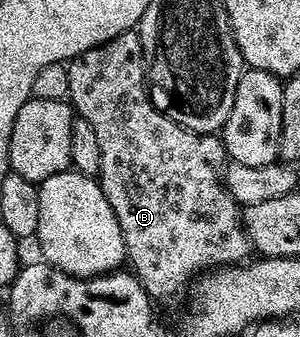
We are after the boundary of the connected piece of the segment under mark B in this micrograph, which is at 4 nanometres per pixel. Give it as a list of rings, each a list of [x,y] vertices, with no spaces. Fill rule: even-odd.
[[[126,30],[113,40],[105,40],[105,44],[97,44],[89,48],[89,52],[81,52],[76,58],[72,58],[66,63],[69,72],[69,99],[74,113],[83,118],[93,128],[93,133],[97,136],[97,145],[101,147],[101,164],[97,181],[101,192],[105,192],[105,200],[109,200],[109,208],[117,216],[117,224],[121,224],[121,236],[125,236],[125,248],[127,249],[127,262],[139,283],[145,288],[145,292],[156,303],[163,302],[166,298],[175,298],[179,293],[186,291],[192,285],[194,279],[200,274],[214,270],[220,266],[234,266],[243,264],[252,257],[253,247],[246,230],[243,229],[243,215],[241,207],[235,201],[233,195],[227,190],[224,179],[221,175],[225,170],[225,159],[227,149],[223,146],[222,137],[215,134],[198,134],[195,130],[185,128],[169,116],[162,114],[151,102],[151,96],[147,88],[147,67],[143,61],[143,45],[135,30]]]

